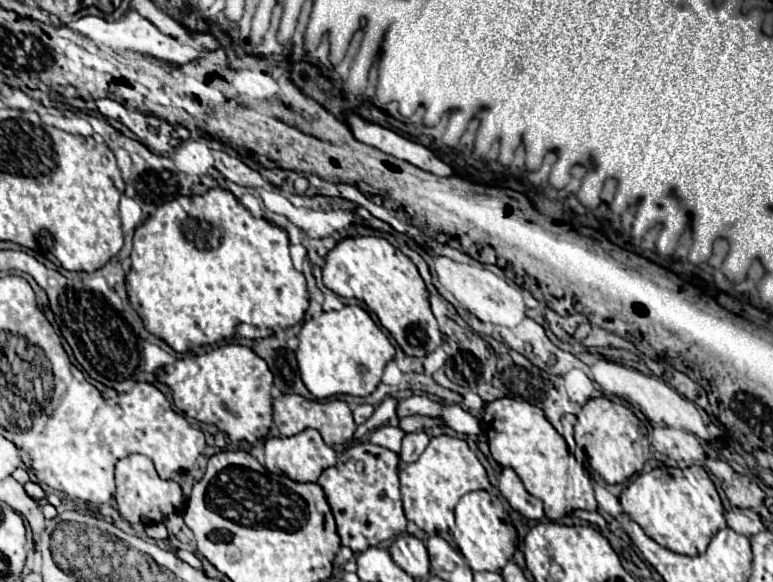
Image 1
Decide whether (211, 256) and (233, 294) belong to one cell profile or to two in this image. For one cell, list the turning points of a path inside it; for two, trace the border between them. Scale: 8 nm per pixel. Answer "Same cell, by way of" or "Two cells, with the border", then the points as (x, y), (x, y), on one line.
Same cell, by way of (224, 278)

